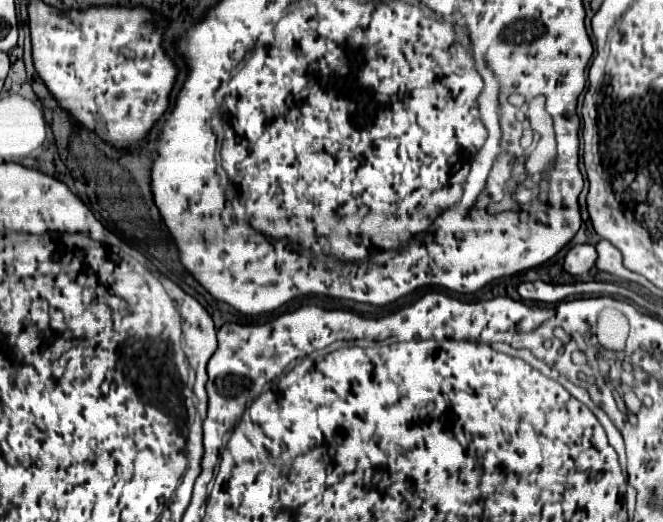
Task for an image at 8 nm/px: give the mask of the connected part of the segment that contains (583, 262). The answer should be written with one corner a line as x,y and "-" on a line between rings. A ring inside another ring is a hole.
583,244
583,246
573,246
563,262
565,272
569,272
571,276
579,276
579,274
587,274
597,260
597,252
595,246
591,244

